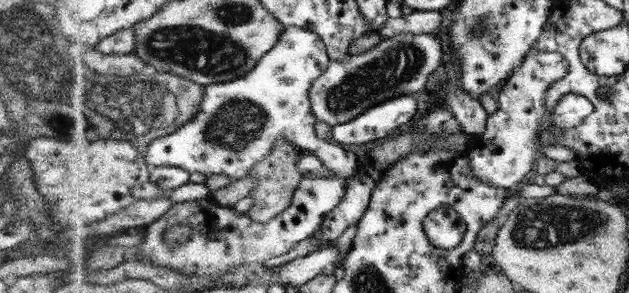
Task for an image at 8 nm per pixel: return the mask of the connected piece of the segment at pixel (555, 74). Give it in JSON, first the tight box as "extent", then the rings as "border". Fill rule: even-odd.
{"extent":[465,46,571,189],"border":[[[537,46],[529,49],[528,56],[517,66],[515,72],[505,81],[497,96],[499,106],[488,115],[486,129],[478,135],[478,147],[468,148],[465,157],[469,158],[477,178],[489,186],[512,189],[520,186],[521,180],[533,170],[537,158],[540,120],[546,113],[546,92],[553,84],[568,76],[571,64],[564,55],[551,51],[540,51]]]}

